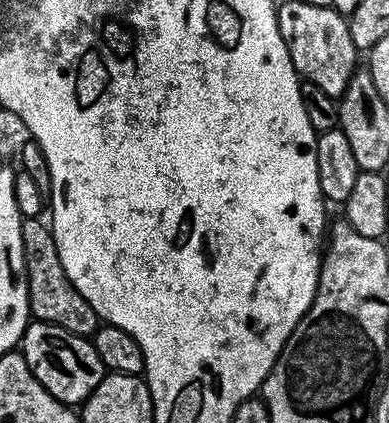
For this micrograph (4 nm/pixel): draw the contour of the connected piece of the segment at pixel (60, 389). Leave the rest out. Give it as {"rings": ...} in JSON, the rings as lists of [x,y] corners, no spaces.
{"rings":[[[31,321],[22,337],[20,353],[26,357],[28,368],[32,368],[32,376],[40,380],[42,387],[53,398],[67,404],[85,402],[86,397],[97,388],[100,380],[108,373],[100,356],[96,356],[96,348],[90,338],[81,338],[72,332],[64,332],[64,328],[56,328],[56,324]]]}

